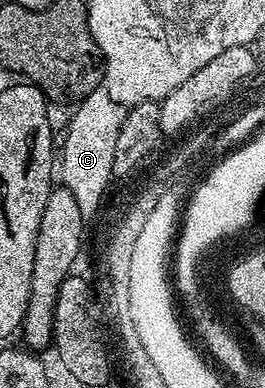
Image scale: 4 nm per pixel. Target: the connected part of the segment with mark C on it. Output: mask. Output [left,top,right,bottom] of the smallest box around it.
[60,86,126,218]

